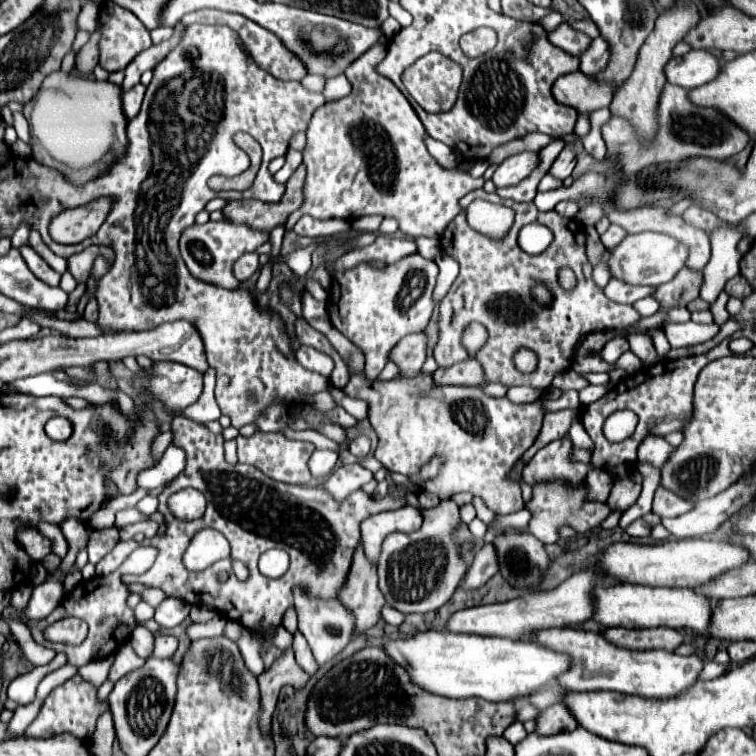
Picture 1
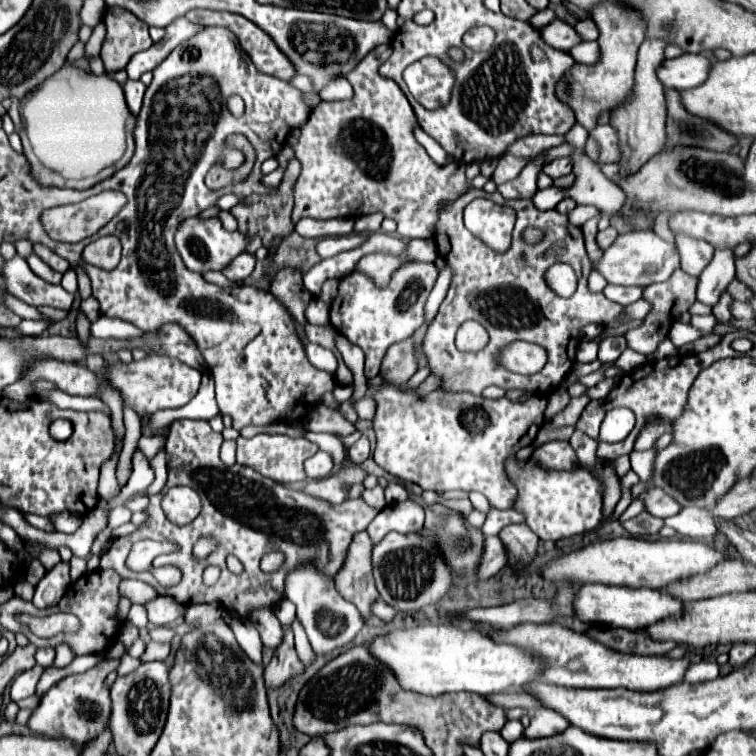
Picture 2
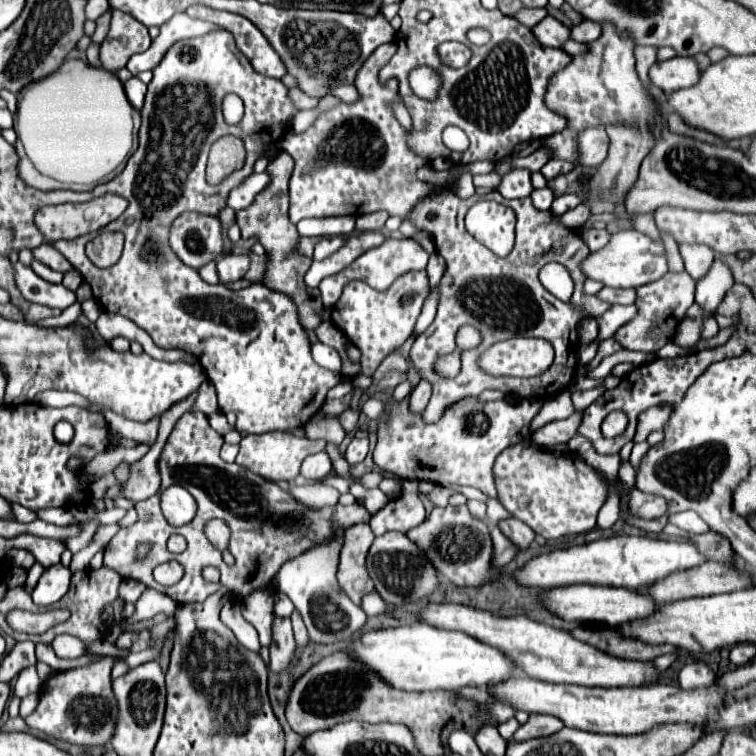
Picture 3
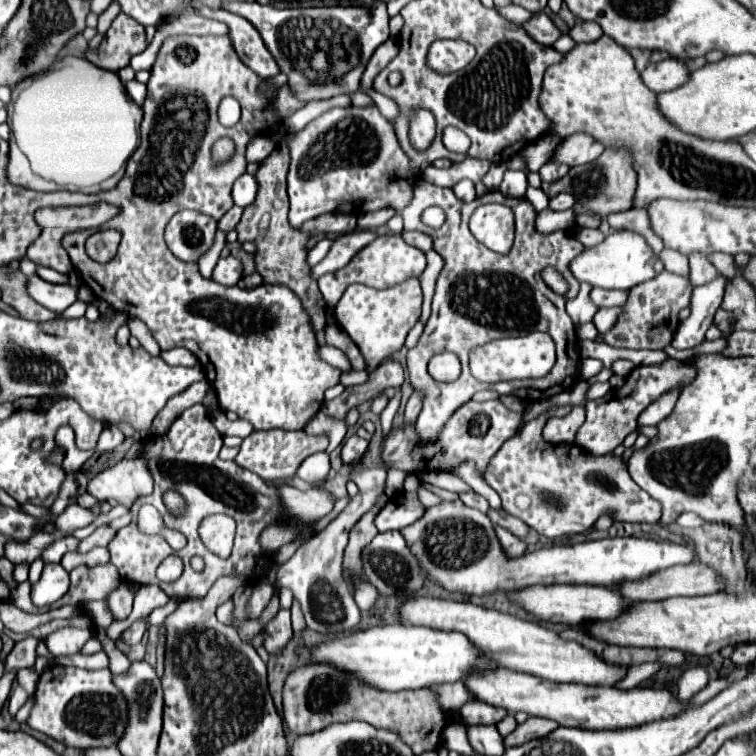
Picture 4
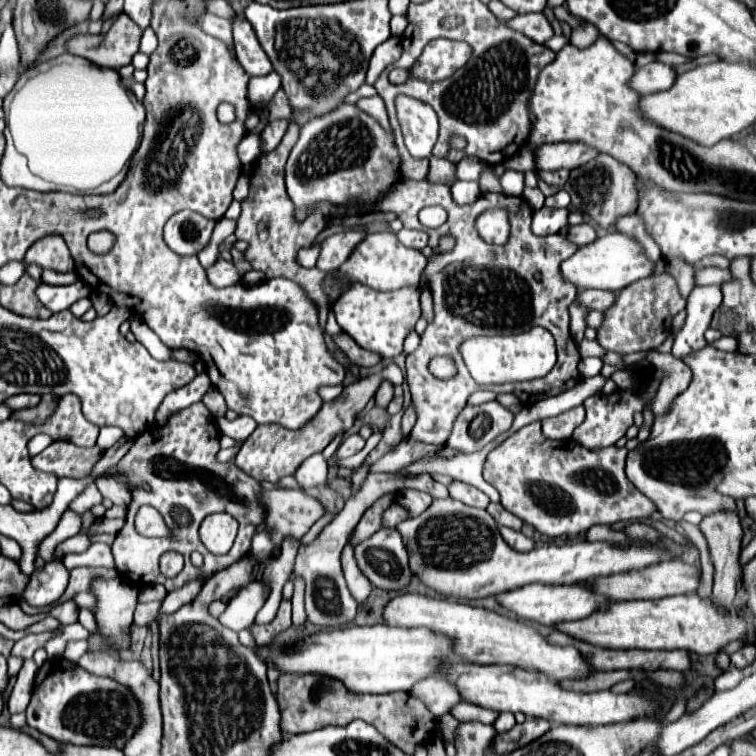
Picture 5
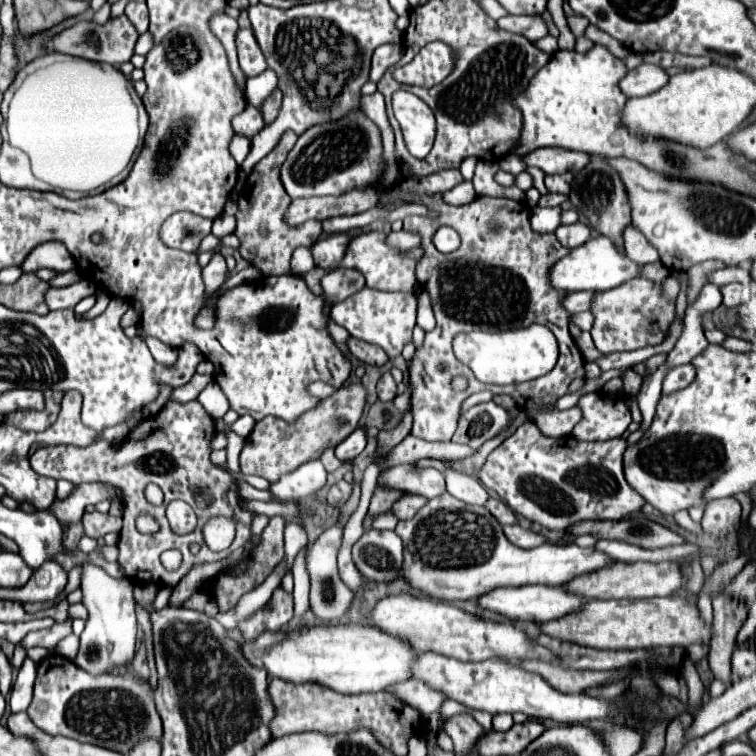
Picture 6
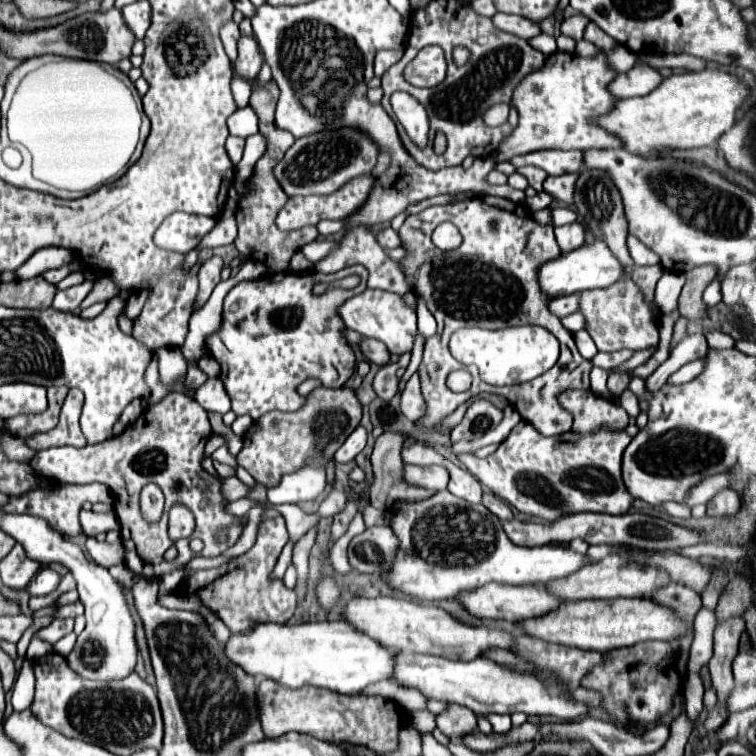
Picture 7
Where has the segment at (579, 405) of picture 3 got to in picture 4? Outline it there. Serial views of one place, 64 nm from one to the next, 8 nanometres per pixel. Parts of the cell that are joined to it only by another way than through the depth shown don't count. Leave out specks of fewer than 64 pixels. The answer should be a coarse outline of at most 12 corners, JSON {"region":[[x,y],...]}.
{"region":[[608,382],[590,386],[584,396],[584,404],[588,400],[602,398],[608,390]]}

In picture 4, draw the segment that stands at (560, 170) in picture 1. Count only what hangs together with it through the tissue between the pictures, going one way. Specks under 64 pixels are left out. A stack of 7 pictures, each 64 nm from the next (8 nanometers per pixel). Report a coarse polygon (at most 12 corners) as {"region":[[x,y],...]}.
{"region":[[548,162],[540,168],[544,182],[560,178],[556,162]]}

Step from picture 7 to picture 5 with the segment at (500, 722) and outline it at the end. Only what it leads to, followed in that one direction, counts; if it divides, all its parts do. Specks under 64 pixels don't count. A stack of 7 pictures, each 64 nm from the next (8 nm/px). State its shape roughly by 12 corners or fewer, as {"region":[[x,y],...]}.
{"region":[[502,712],[494,722],[498,734],[512,730],[514,714]]}

